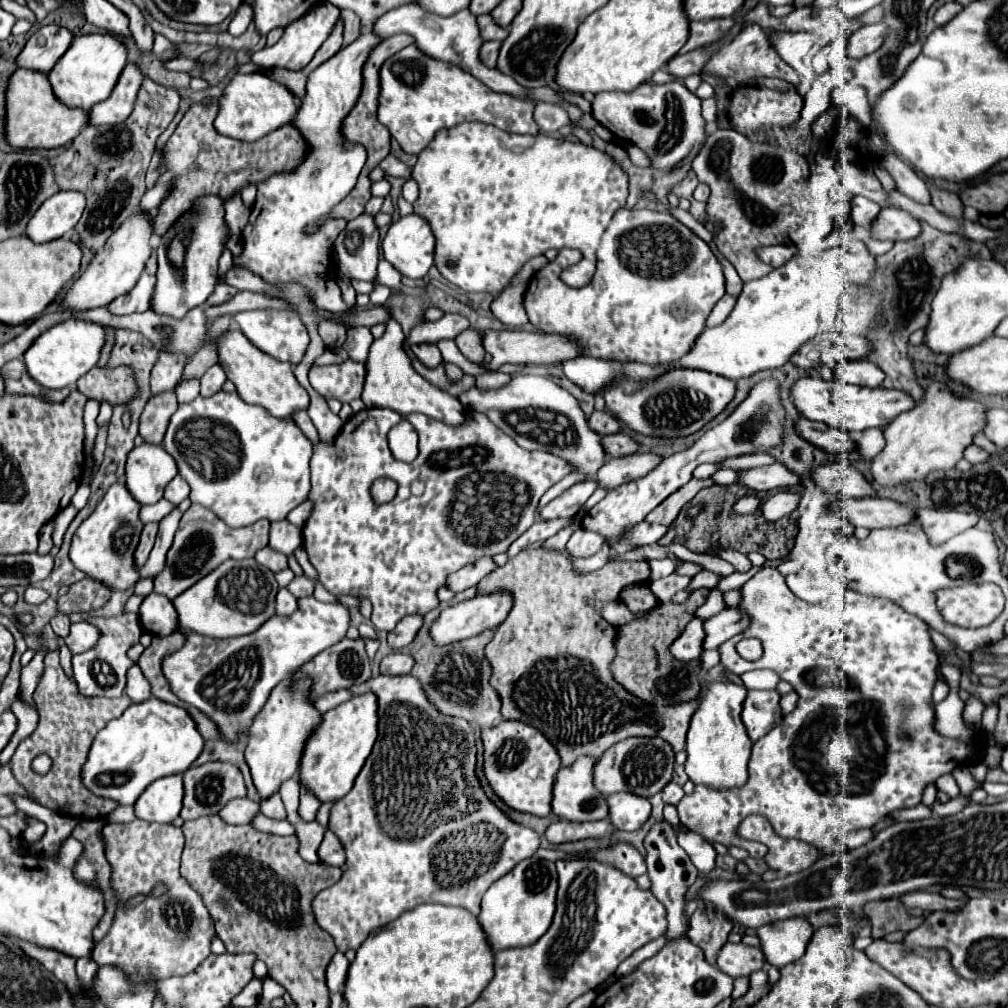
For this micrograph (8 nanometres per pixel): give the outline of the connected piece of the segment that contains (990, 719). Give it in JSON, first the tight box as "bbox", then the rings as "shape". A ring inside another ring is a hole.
{"bbox":[982,705,998,733],"shape":[[[996,705],[986,707],[984,717],[982,717],[982,731],[984,733],[992,733],[994,727],[996,727],[996,721],[998,721],[998,707]]]}

